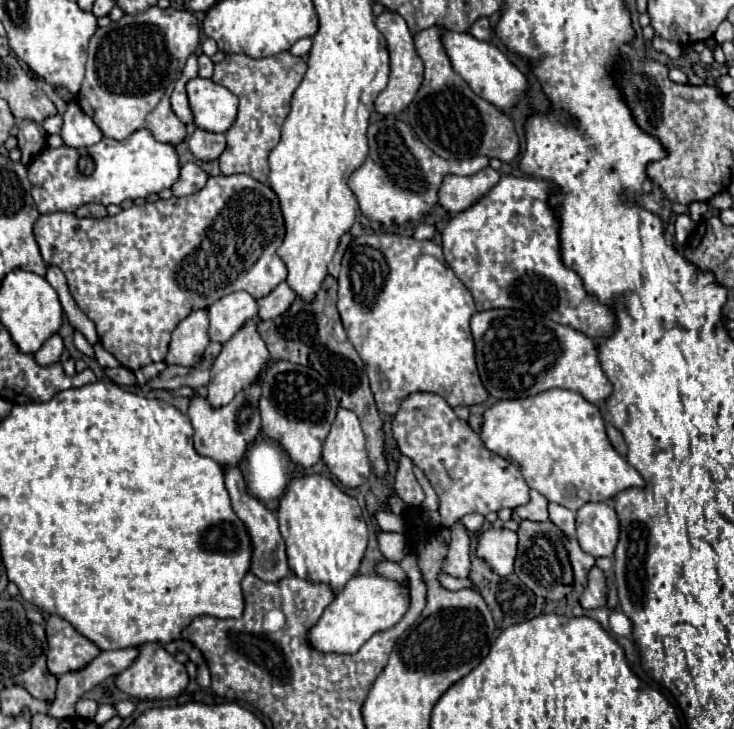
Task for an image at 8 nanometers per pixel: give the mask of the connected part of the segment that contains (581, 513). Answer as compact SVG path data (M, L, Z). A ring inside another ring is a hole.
M586 503L576 513L576 535L580 547L592 557L614 557L620 521L610 503Z

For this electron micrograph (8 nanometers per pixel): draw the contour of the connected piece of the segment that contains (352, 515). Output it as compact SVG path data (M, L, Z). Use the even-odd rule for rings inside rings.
M304 475L304 477L294 477L280 499L278 505L278 523L280 523L280 533L286 543L286 553L288 553L288 565L290 569L312 583L328 583L332 589L340 591L348 579L352 579L360 567L362 555L366 551L368 543L368 527L362 517L362 509L358 501L344 491L338 489L338 485L324 477L324 475Z

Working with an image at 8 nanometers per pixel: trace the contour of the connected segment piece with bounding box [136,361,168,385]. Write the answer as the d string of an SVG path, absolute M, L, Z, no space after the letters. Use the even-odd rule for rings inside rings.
M160 361L160 363L152 363L152 365L142 367L142 369L136 373L138 383L142 385L142 383L146 383L146 381L150 381L150 379L156 379L156 377L166 369L166 367L168 367L168 363L166 363L166 361Z

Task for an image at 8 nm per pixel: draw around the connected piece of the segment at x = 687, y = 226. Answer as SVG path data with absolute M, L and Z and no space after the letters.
M680 213L678 215L678 219L676 219L676 241L680 243L680 245L684 245L686 241L688 241L688 237L690 237L690 233L694 231L694 221L690 223L690 217L686 215L686 213Z

